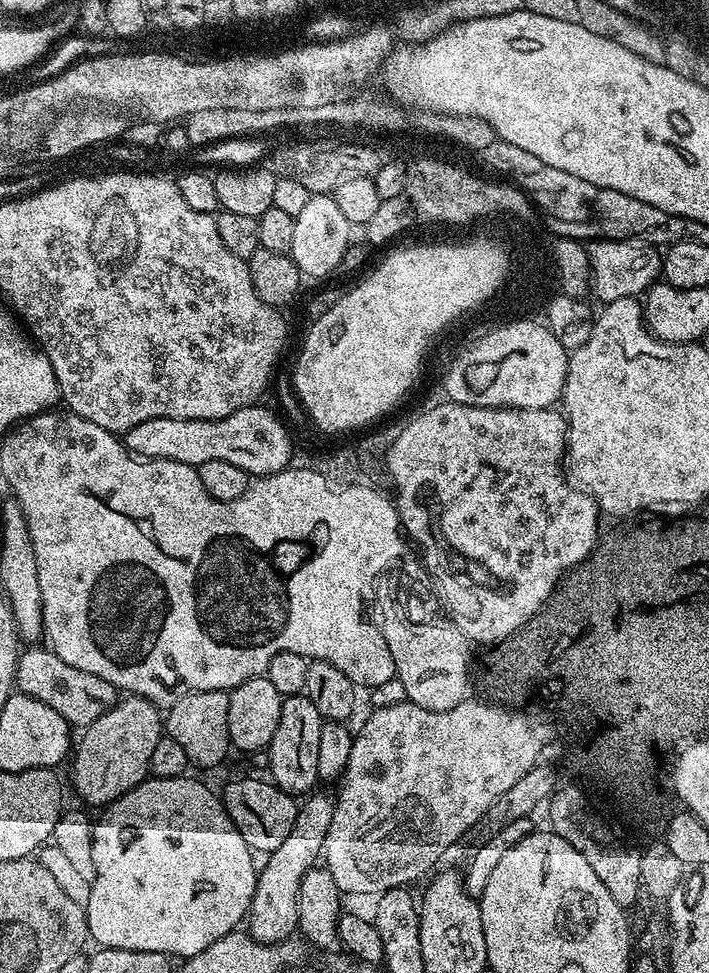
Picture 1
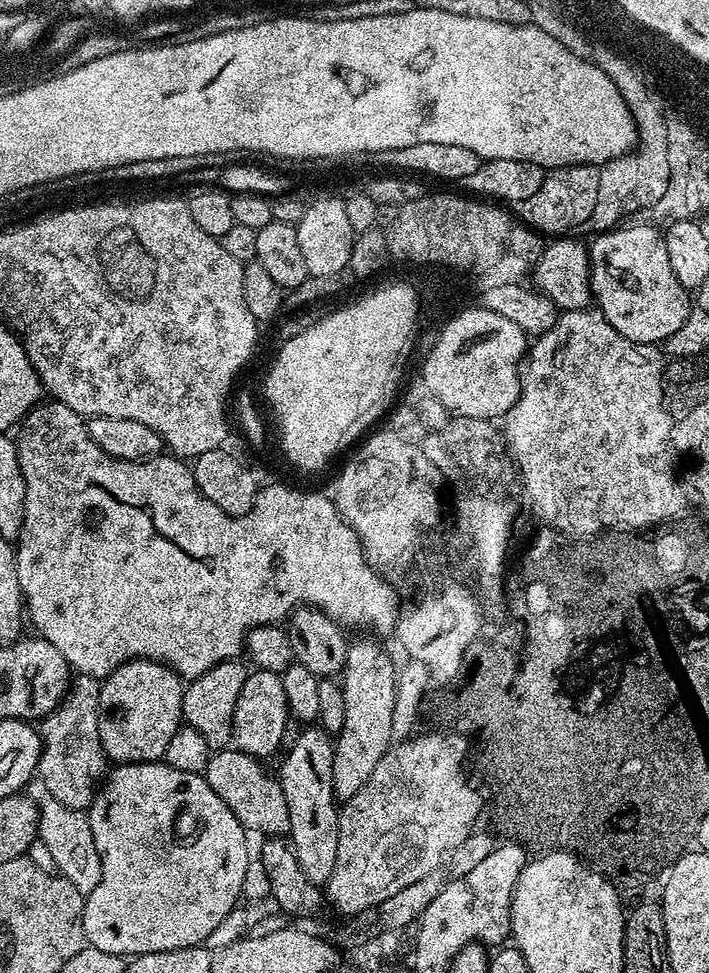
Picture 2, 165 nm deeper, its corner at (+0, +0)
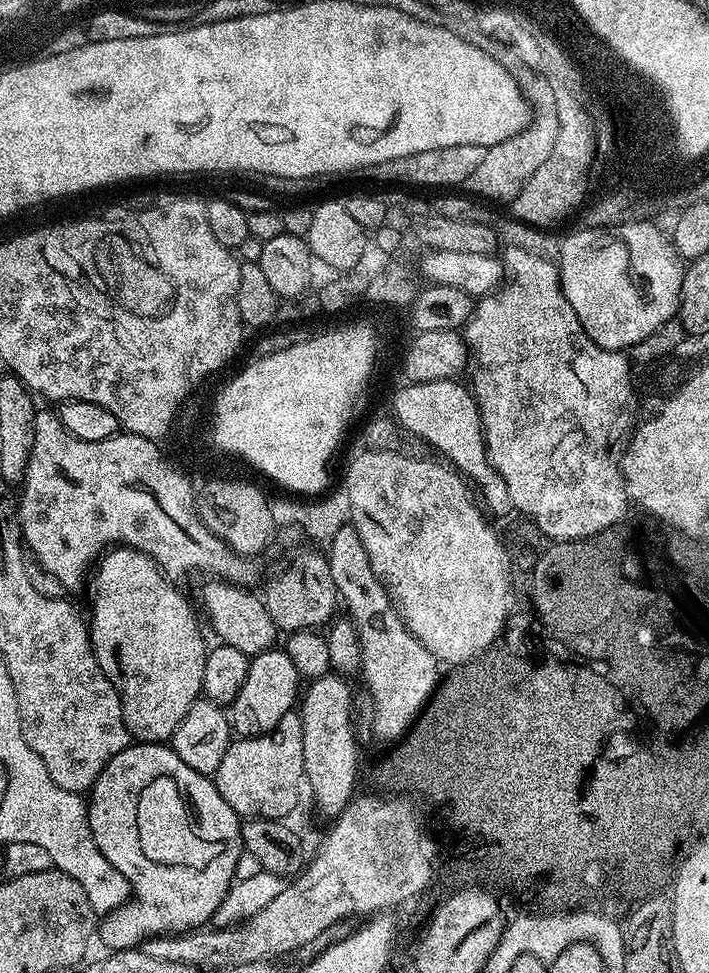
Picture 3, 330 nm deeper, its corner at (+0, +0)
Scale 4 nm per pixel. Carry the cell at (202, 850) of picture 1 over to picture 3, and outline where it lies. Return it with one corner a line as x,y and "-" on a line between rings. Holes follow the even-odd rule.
132,742
129,743
126,750
114,754
110,762
98,774
94,786
87,797
88,822
89,828
93,834
93,840
97,843
98,850
110,860
118,869
119,873
125,876
131,888
131,899
120,907
107,913
104,920
98,924
98,940
105,944
105,949
119,950
122,948
135,948
143,945
144,941
152,939
153,936
166,936
169,934
179,934
190,932
201,926
207,925
215,917
216,911
219,910
223,900
236,880
235,867
238,865
239,856
242,853
240,843
240,825
241,817
236,815
234,809
228,805
226,798
218,794
215,783
209,777
198,774
198,770
190,770
182,758
178,758
176,751
164,742

